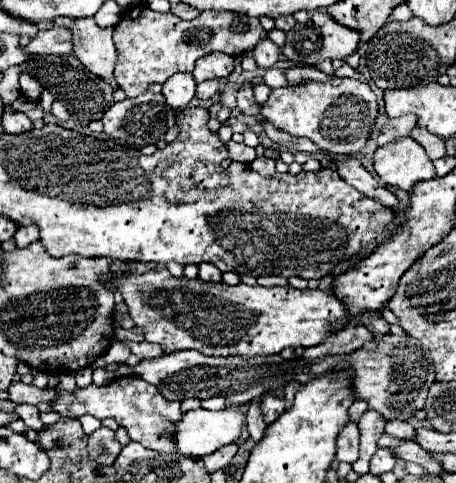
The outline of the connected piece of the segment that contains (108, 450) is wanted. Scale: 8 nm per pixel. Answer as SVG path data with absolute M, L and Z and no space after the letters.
M99 427L89 435L87 449L93 461L99 461L101 465L111 465L121 451L121 443L115 439L115 433L109 427Z

